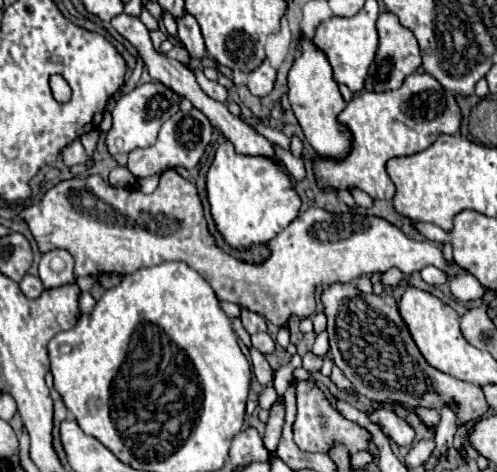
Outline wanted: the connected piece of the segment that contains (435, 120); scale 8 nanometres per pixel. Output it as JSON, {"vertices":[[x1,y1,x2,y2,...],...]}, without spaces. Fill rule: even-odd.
{"vertices":[[412,73,404,79,402,87,386,93,362,91,352,97,348,107,338,115,338,121,348,127,352,135,350,153,344,159,314,157,312,169,320,189,362,189,372,199,392,199,394,183,386,175,386,161,392,157,414,155,430,147,438,135,456,133,460,129,460,107,450,91,446,91,432,75]]}

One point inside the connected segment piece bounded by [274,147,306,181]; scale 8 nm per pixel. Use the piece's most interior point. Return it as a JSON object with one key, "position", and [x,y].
{"position":[295,165]}

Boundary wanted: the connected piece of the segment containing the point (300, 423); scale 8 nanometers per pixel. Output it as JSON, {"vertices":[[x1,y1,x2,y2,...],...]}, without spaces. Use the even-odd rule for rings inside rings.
{"vertices":[[310,379,292,381,296,387,296,421,294,421,294,441,302,451,308,453,328,453,334,445,342,445,350,455,366,449,372,443,372,435,354,421,348,421,324,395,324,391]]}

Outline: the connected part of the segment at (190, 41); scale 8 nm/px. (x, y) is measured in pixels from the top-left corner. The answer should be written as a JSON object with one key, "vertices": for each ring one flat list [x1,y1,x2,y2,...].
{"vertices":[[184,15,184,19,178,19,176,25,178,25,178,37,180,37,182,45,186,47,186,51,190,53,190,57,196,61,202,61,204,39,202,39,196,19,192,19,190,15]]}

